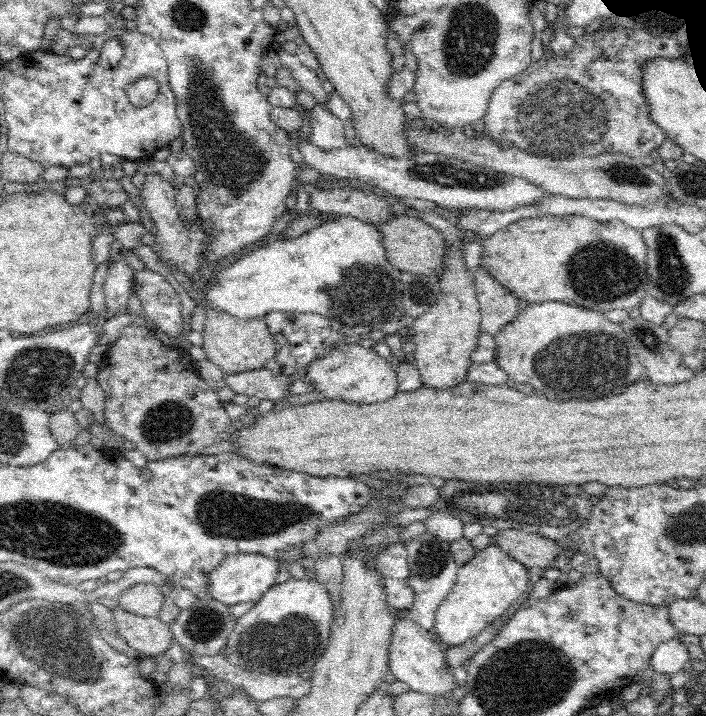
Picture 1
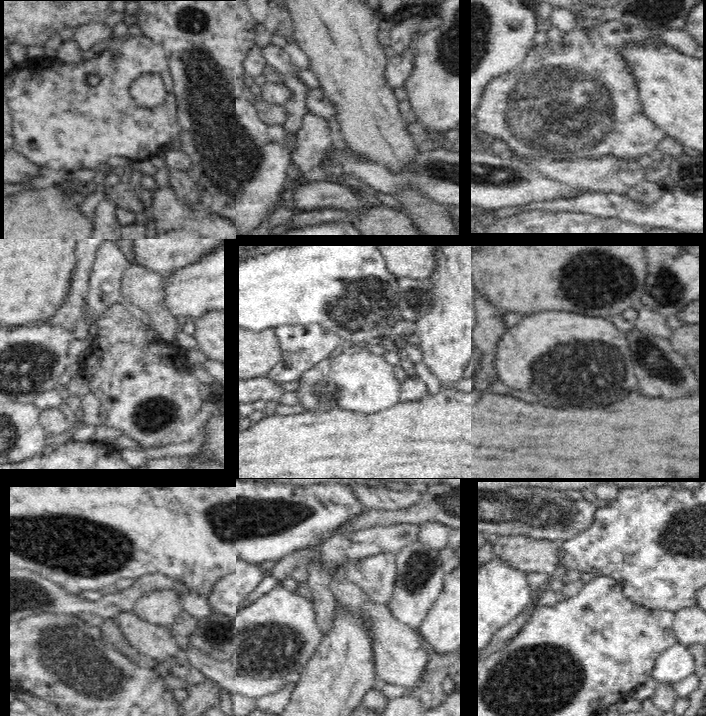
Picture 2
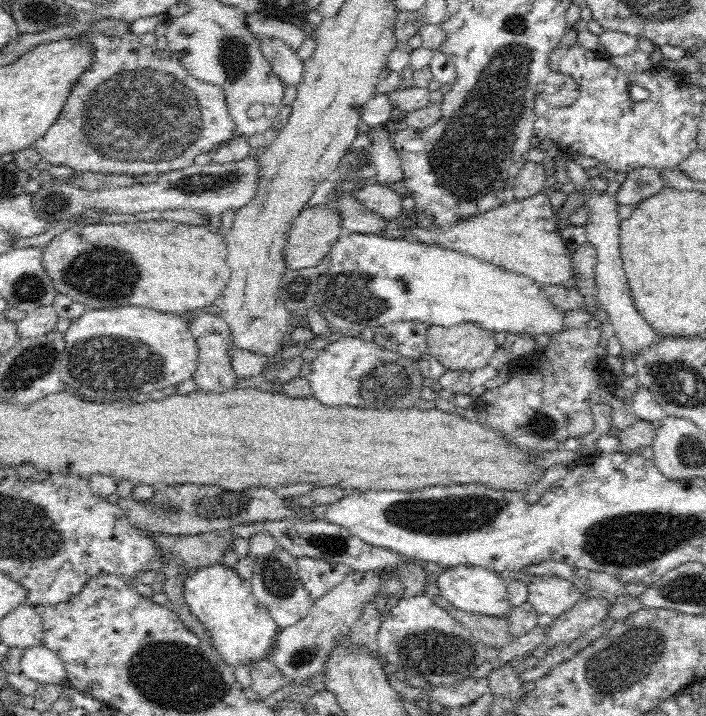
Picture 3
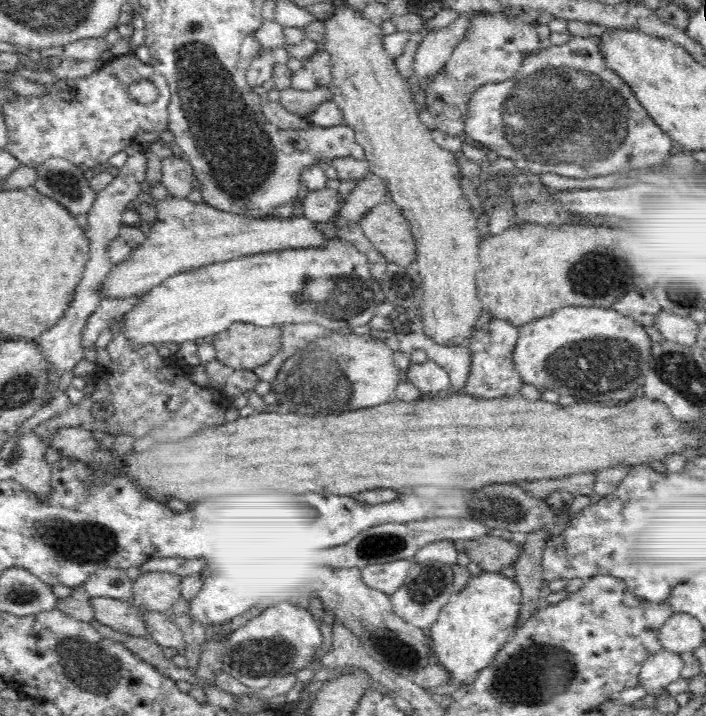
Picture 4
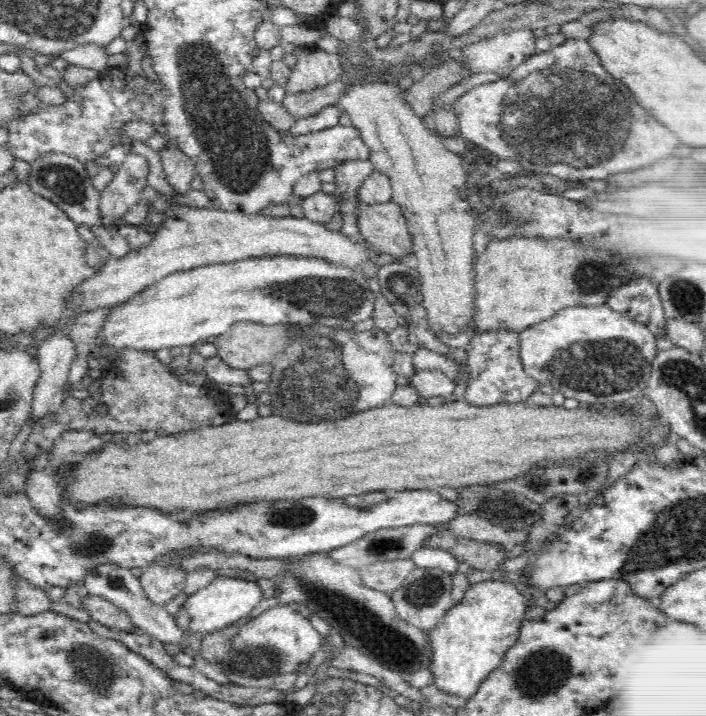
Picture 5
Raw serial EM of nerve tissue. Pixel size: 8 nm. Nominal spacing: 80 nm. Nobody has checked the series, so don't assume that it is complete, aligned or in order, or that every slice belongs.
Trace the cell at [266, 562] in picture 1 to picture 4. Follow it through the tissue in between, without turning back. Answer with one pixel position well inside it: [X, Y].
[231, 593]

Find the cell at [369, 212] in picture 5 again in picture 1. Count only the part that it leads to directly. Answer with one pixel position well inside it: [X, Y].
[410, 245]

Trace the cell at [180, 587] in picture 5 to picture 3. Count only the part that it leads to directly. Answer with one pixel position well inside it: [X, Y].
[548, 595]

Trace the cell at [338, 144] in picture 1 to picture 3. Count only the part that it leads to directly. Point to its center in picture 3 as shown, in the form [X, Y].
[389, 172]

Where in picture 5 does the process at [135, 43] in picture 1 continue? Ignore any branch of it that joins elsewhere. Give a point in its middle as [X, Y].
[86, 126]

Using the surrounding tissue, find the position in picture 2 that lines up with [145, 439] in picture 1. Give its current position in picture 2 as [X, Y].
[133, 430]

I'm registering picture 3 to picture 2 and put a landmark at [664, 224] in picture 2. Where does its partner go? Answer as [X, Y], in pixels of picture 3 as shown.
[38, 231]

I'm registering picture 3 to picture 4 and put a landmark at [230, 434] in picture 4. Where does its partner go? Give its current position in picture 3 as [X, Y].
[475, 434]

